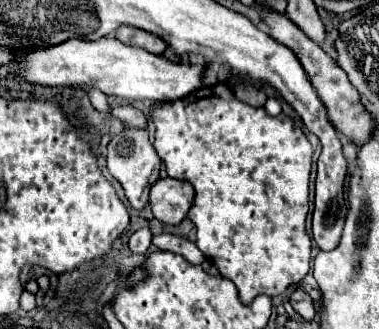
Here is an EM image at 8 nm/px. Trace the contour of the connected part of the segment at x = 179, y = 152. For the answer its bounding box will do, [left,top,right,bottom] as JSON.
[151,85,313,303]

